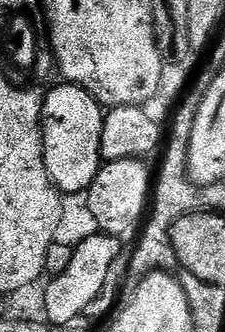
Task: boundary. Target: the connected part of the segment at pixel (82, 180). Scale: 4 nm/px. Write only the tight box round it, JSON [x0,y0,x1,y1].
[40,85,106,195]

